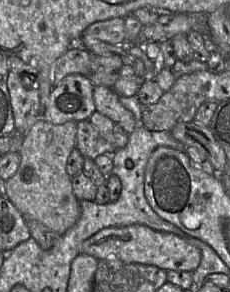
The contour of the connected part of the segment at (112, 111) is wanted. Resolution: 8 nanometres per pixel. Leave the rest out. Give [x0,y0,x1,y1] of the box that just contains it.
[93,86,136,134]

